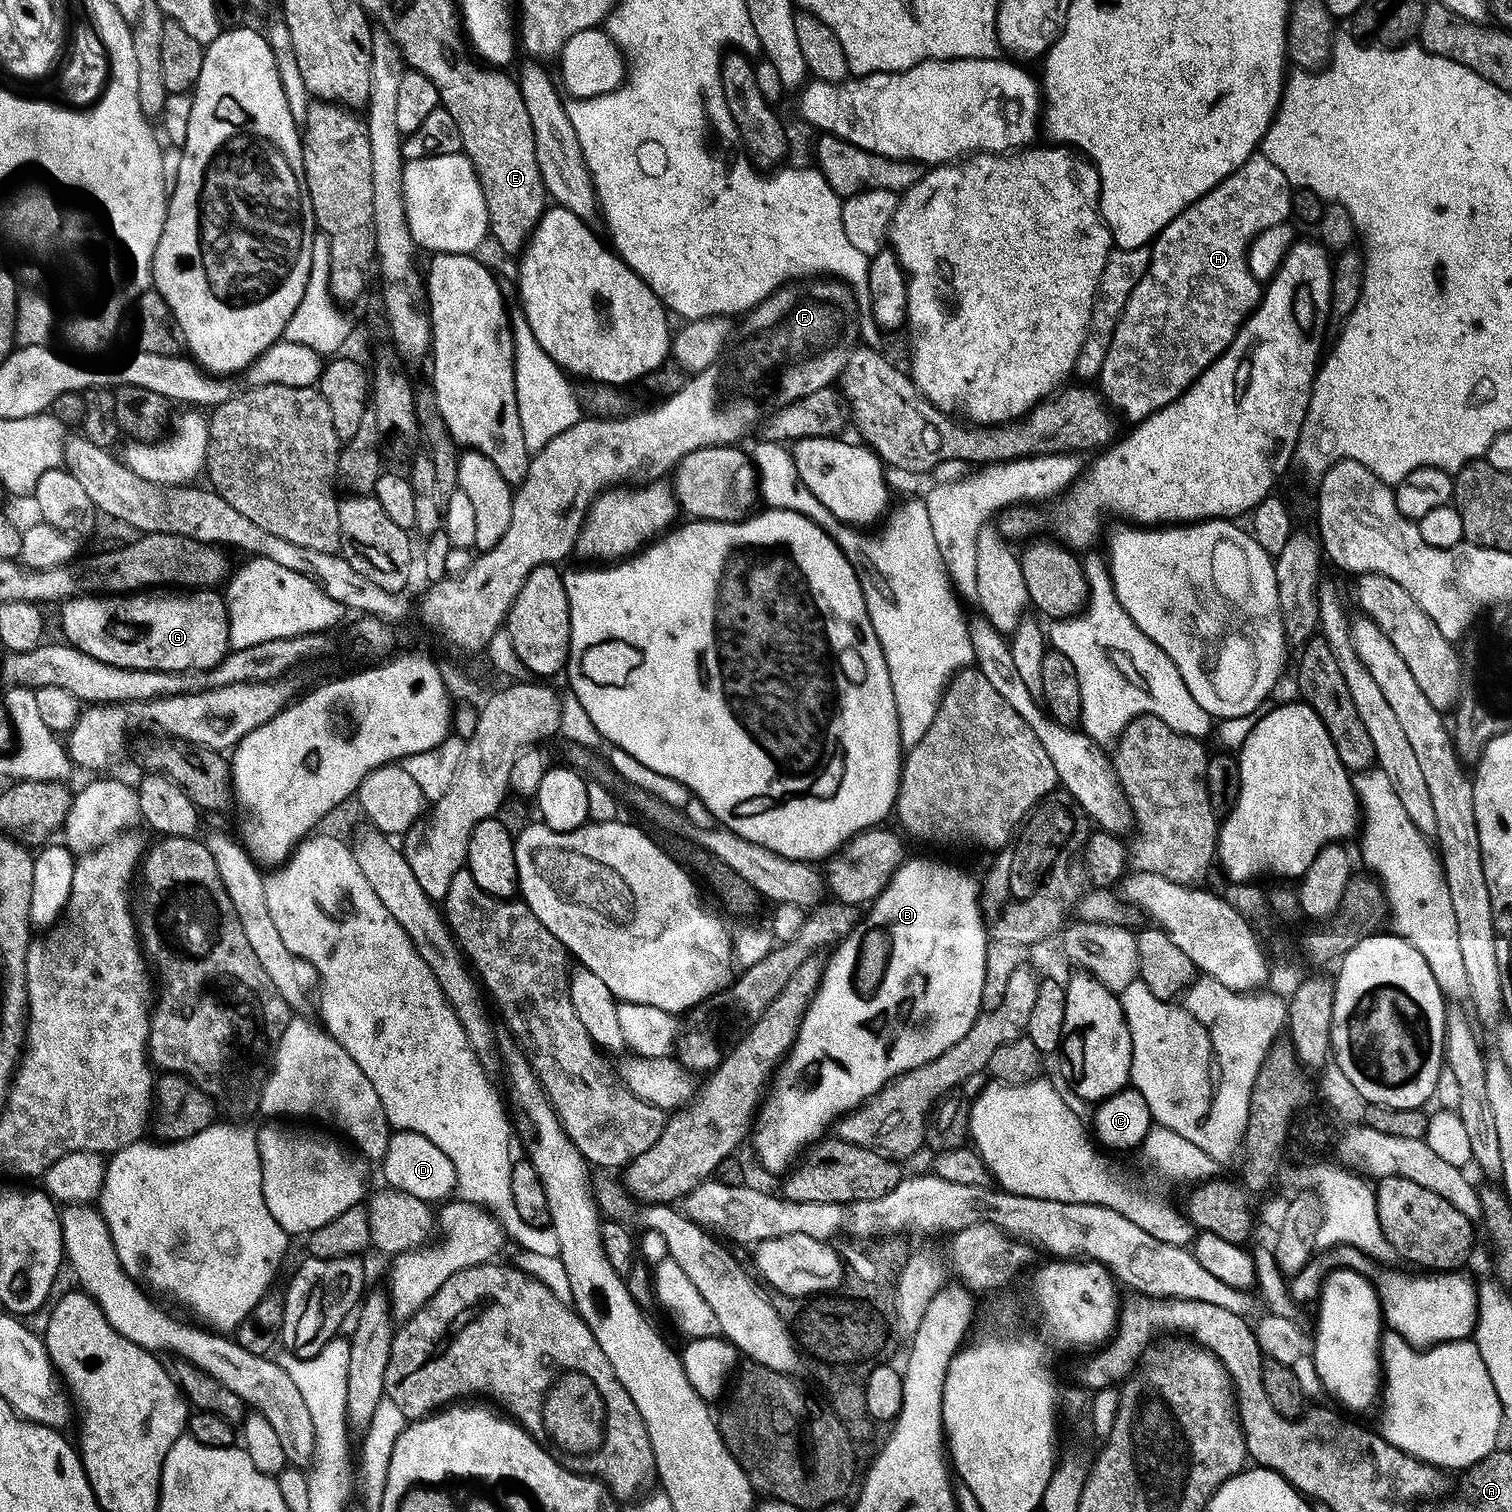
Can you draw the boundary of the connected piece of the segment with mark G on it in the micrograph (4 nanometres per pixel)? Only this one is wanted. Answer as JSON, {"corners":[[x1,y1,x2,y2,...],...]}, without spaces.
{"corners":[[132,590,127,594,77,594,68,597,59,605,60,628,64,631,63,639,72,647,90,654,90,658,98,658,98,662,106,662,110,666,129,668,130,670,154,670,155,672,186,672,213,668,223,656,227,656,228,647,228,605,223,595,216,590]]}

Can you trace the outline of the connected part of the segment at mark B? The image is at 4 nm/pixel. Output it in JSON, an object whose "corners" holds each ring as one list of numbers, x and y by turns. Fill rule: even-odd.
{"corners":[[905,859,899,870,890,878,888,887,871,901,870,907,863,913,856,928,831,949,832,957,827,957,823,977,803,1014,803,1022,799,1024,795,1042,782,1062,784,1086,778,1087,776,1097,768,1102,766,1100,759,1109,754,1126,755,1144,753,1143,757,1161,772,1174,787,1171,793,1165,793,1156,796,1154,798,1156,808,1145,821,1137,824,1128,830,1122,832,1124,837,1118,855,1110,883,1089,889,1081,938,1058,944,1050,958,1042,970,1030,982,1011,984,1004,982,986,986,978,989,943,990,937,982,911,982,888,978,880,975,880,970,873,963,872,952,864,943,864,940,860]]}

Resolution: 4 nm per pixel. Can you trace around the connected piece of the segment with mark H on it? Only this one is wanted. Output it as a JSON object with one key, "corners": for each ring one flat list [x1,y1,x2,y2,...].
{"corners":[[1253,154,1243,166,1231,172,1218,186,1214,186,1214,190,1210,190,1205,196,1195,200,1185,212,1174,217,1158,233,1150,245,1148,269,1142,274,1138,286,1134,286,1134,290,1126,302,1126,310,1122,310,1122,318,1118,318,1114,338,1110,338,1110,350,1106,350,1104,361,1098,365,1098,372,1100,372,1099,391,1105,401,1121,417,1124,415,1126,419,1132,420,1131,422,1139,422,1146,419,1150,414,1157,412,1159,408,1164,408,1170,402,1174,402,1195,382,1198,376,1201,376,1227,350,1230,342,1234,342,1238,330,1244,325,1248,315,1256,309,1262,295,1261,281,1257,280,1255,274,1248,268,1248,249,1251,248,1253,240,1262,235,1267,228,1285,223,1292,216,1293,191,1293,185,1290,183,1286,172,1278,170,1278,166,1274,166,1274,162,1268,159,1267,155]]}

